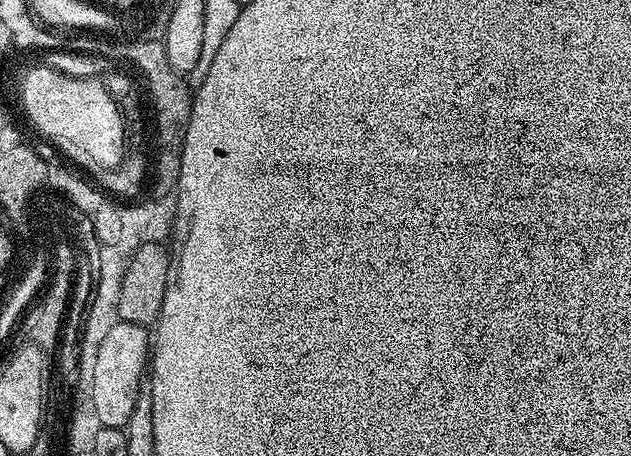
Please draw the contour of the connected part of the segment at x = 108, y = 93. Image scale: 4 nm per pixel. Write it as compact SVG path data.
M44 66L31 68L24 74L23 89L19 92L23 99L23 112L31 119L32 126L44 136L43 140L60 153L63 151L72 160L72 165L80 164L91 172L103 172L106 168L124 163L125 119L112 89L107 89L103 83L99 78L66 76L56 68Z

